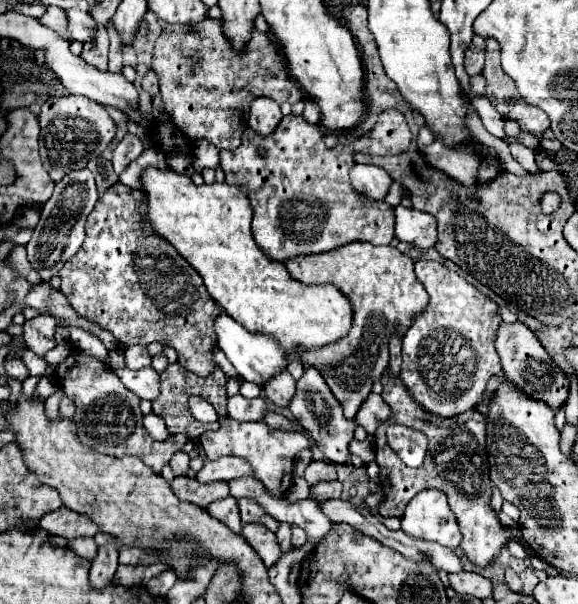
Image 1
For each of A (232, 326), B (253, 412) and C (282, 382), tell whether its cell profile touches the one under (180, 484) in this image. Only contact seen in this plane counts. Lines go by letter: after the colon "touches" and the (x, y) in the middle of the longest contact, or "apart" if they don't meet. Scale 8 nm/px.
A: apart
B: apart
C: apart

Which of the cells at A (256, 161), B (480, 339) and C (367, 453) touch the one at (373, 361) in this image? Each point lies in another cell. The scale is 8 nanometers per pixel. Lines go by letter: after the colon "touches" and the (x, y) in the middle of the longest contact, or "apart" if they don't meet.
A: touches (336, 248)
B: touches (427, 294)
C: apart

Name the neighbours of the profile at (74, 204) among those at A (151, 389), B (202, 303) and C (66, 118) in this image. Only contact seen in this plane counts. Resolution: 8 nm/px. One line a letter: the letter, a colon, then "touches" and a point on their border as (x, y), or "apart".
A: apart
B: touches (84, 235)
C: touches (70, 172)

